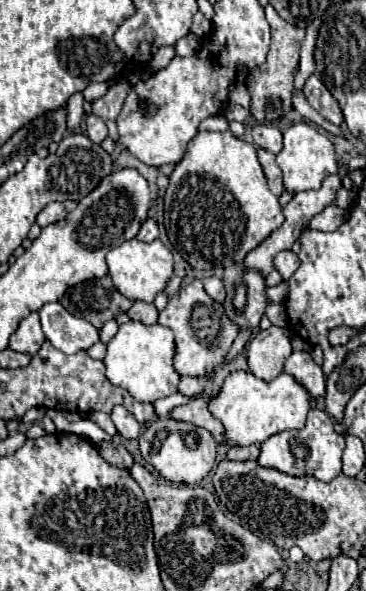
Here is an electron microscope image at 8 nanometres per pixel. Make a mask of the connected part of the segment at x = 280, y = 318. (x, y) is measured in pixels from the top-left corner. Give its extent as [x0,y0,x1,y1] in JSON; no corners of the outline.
[267,304,287,326]

